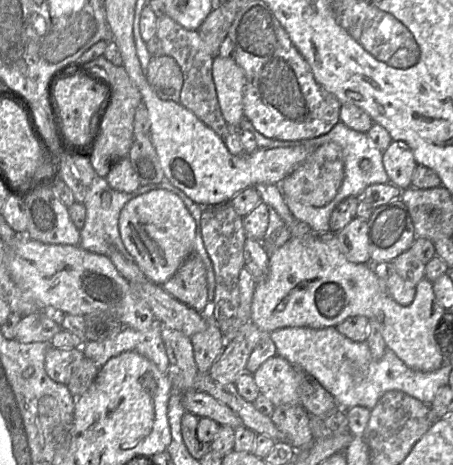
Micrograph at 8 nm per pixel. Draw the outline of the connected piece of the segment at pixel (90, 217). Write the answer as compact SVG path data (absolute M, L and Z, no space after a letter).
M96 176L93 179L91 185L88 187L87 195L84 200L84 205L86 208L86 219L85 219L84 226L80 229L79 246L89 252L106 255L106 256L109 255L109 249L111 247L115 247L123 255L123 257L126 260L130 260L134 262L133 257L126 250L122 242L122 239L120 237L119 227L118 227L119 215L122 208L128 201L137 197L140 194L143 194L155 189L169 190L175 193L176 195L178 195L183 200L184 204L186 205L187 209L189 210L190 214L192 215L196 223L196 234L195 234L195 239L193 243L193 252L196 253L201 258L201 260L203 261L205 265L205 268L207 266L211 266L212 262L207 254L207 251L204 247L204 243L202 240L201 224L200 224L202 212L208 206L201 205L194 202L182 190L172 185L168 179L164 179L162 182L156 183L156 184L141 185L135 191L131 193L125 193L125 192L112 189L109 186L105 177Z

